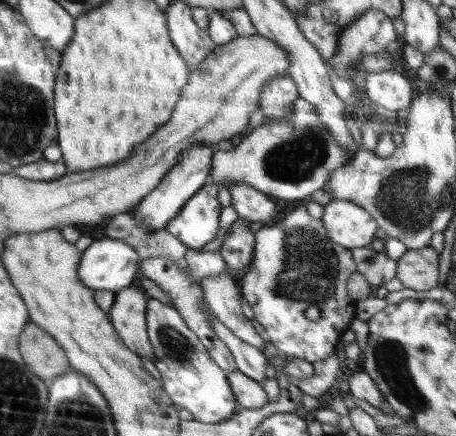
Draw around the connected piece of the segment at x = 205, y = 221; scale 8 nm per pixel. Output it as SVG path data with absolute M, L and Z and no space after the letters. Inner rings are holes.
M206 182L173 218L165 230L176 236L185 246L202 248L216 238L223 209L218 201L220 186Z

